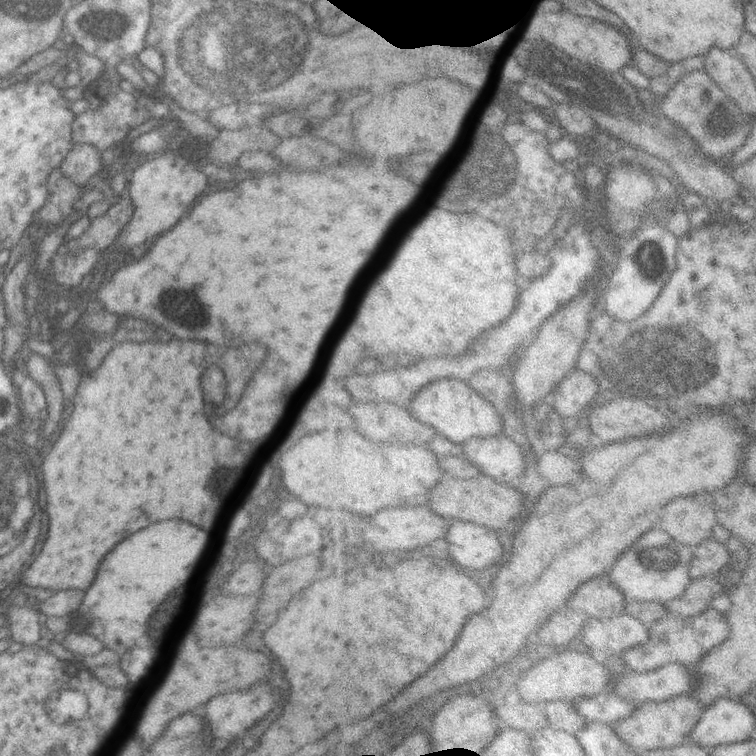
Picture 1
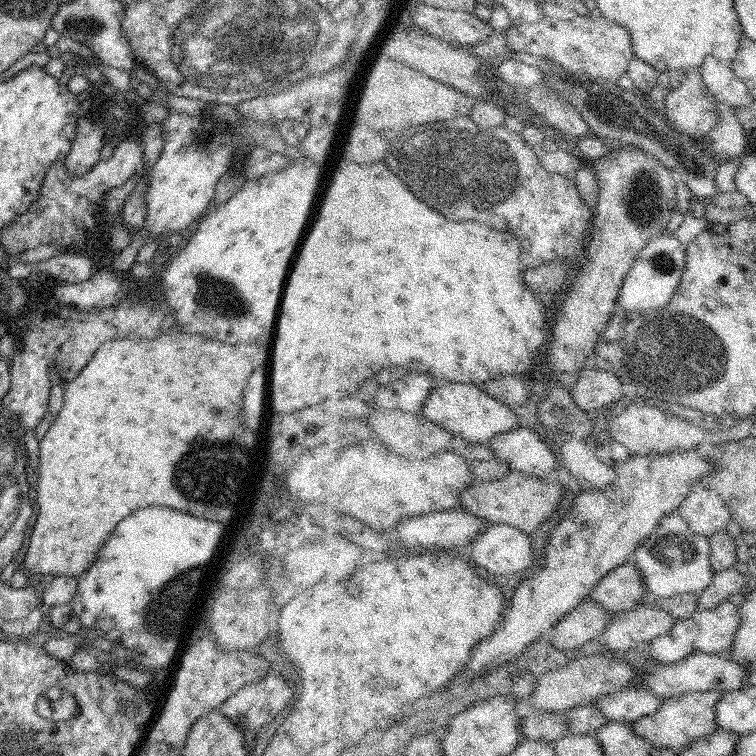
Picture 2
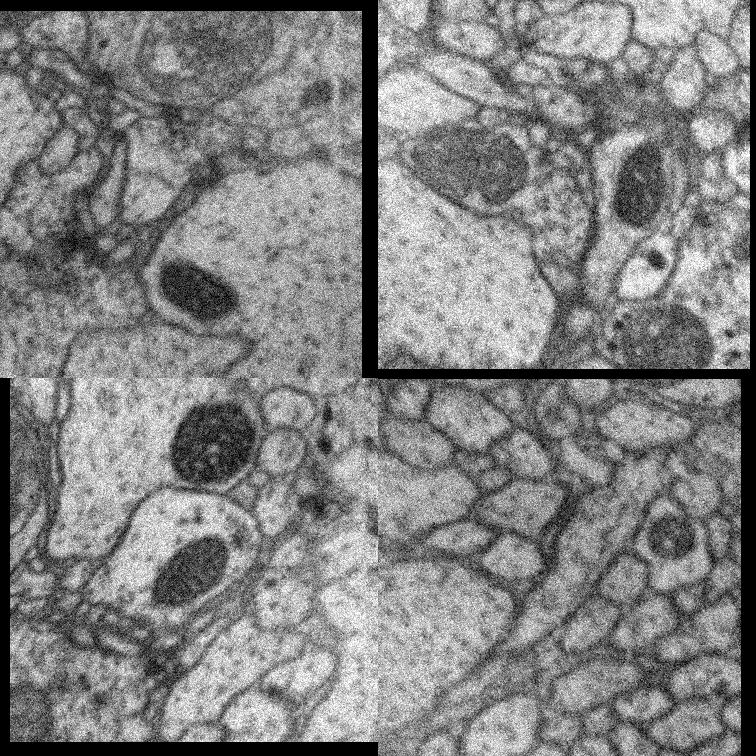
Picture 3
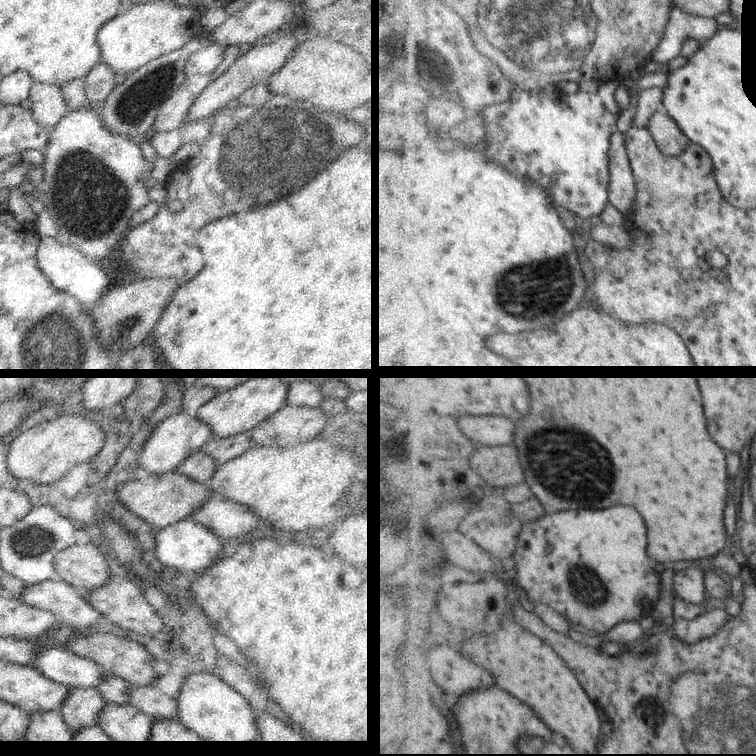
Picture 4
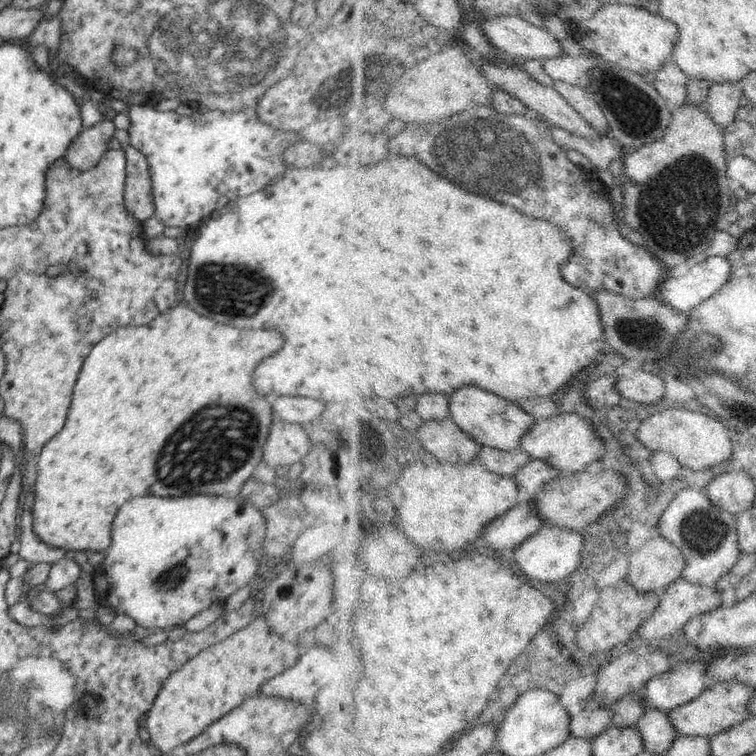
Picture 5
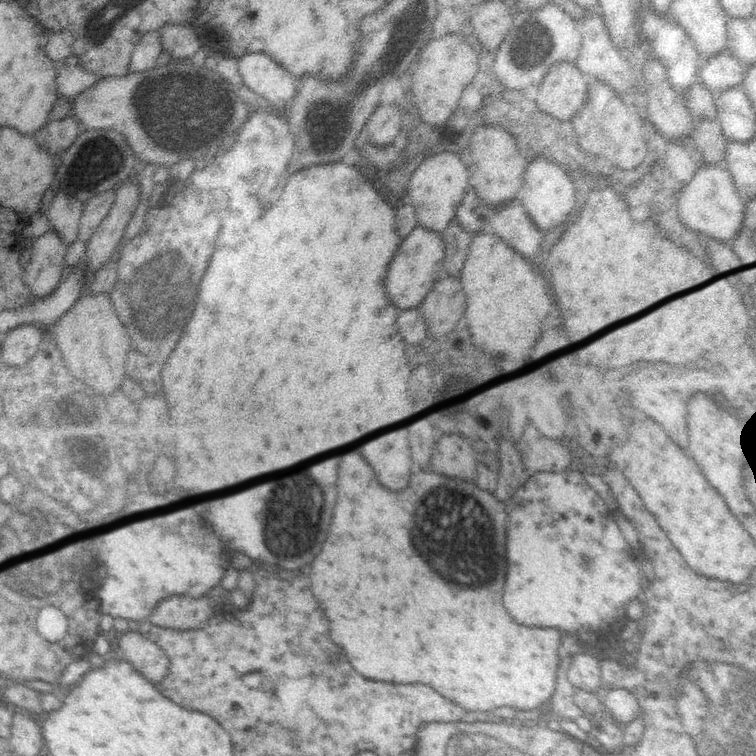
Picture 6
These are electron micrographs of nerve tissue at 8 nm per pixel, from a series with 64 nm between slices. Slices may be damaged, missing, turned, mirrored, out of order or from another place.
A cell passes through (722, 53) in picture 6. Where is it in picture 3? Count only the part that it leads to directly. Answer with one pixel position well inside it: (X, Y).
(636, 747)

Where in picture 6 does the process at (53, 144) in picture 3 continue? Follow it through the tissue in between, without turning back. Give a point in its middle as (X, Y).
(151, 660)

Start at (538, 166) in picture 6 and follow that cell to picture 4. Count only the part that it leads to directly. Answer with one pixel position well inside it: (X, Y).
(185, 547)

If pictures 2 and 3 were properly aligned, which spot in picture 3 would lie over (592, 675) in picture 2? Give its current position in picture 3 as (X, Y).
(595, 680)

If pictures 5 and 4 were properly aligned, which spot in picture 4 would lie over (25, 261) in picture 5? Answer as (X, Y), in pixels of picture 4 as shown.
(748, 250)

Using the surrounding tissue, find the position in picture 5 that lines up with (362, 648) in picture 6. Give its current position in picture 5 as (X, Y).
(109, 359)

